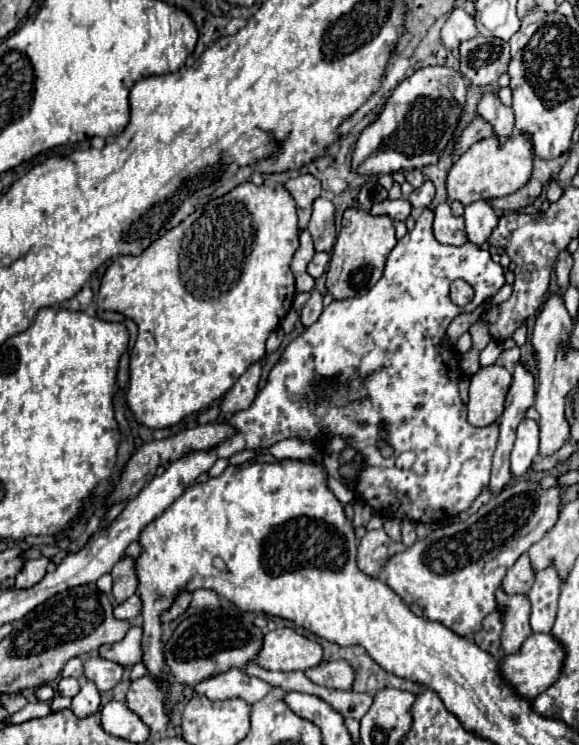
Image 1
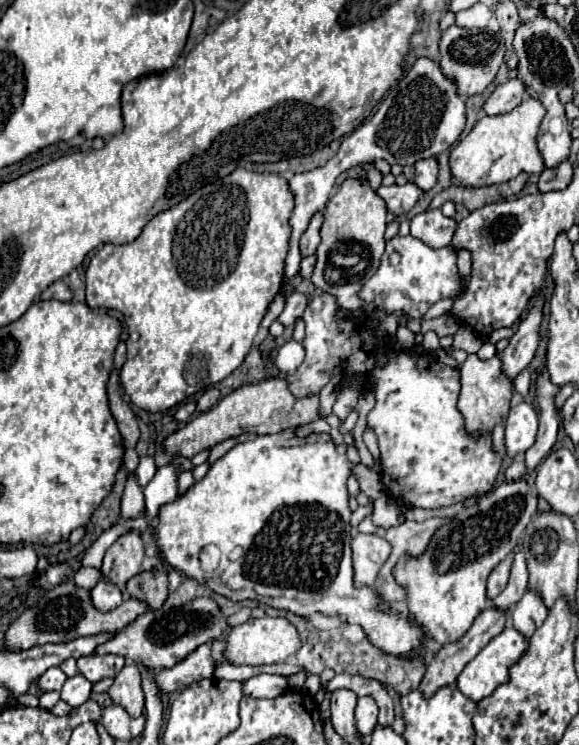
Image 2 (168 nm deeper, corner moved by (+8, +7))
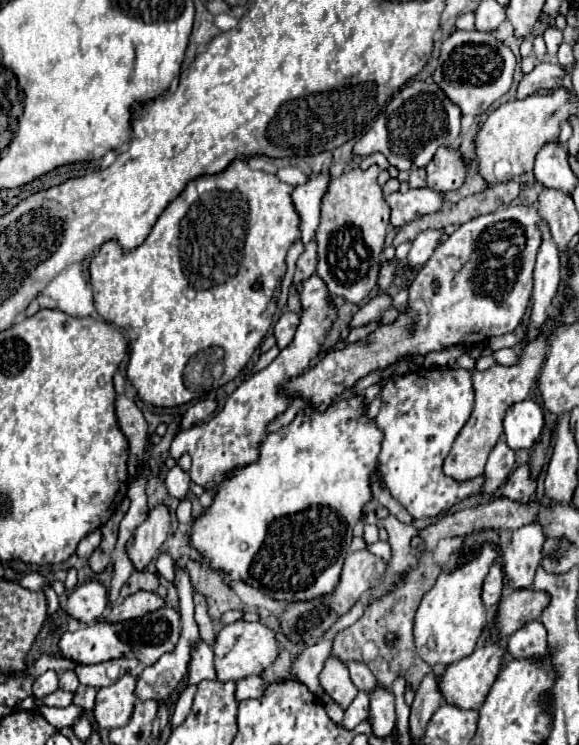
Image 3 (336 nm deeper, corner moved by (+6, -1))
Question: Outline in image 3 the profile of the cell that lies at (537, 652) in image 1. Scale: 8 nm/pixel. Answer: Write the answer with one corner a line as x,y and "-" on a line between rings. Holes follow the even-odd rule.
493,642
493,644
485,644
485,646
477,648
471,656
449,664
439,680
439,688
443,692
445,702
455,702
455,706
463,706
463,710
481,708
491,686
495,684
495,680
501,672
501,664
505,660
505,654
507,654
507,648
501,642

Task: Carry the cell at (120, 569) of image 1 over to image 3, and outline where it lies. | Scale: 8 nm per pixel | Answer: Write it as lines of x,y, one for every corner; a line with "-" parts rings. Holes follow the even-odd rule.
157,506
149,512
147,520
133,532
127,542
127,556
135,570
145,570
155,558
155,554
159,554
159,548
165,542
169,528
171,518
167,506

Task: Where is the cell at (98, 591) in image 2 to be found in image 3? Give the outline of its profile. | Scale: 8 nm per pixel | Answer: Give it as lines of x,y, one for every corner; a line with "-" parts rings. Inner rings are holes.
97,580
77,586
73,594
67,598
67,614
83,624
99,620
107,608
109,608
107,588

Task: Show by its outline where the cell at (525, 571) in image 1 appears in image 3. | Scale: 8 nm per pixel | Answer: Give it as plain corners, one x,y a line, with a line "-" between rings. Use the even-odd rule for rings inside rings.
493,564
487,578
485,578
485,584
483,584
483,604
489,612
495,610
495,602
499,602
499,598
503,598
503,572
501,572
501,566
499,564

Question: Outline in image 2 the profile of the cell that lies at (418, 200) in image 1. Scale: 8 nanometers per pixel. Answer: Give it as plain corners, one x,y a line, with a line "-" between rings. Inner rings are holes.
427,158
427,160
421,160
415,164
415,178
413,182
423,190
431,190
435,184
437,184
437,174
439,174
439,162
437,158

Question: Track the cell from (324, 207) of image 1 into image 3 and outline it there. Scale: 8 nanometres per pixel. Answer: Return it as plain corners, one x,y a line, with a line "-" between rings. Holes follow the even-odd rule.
311,240
307,246
305,246
305,252
299,256
297,260
297,272
295,272
295,278
293,282
303,282
307,280
311,274
315,274
315,262
317,262
317,244
315,240

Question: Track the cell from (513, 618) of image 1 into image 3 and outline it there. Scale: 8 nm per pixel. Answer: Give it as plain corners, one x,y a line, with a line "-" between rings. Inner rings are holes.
539,522
513,532
509,546
503,550
503,574
507,576
507,588
531,588
535,568
541,560
543,542
545,534

